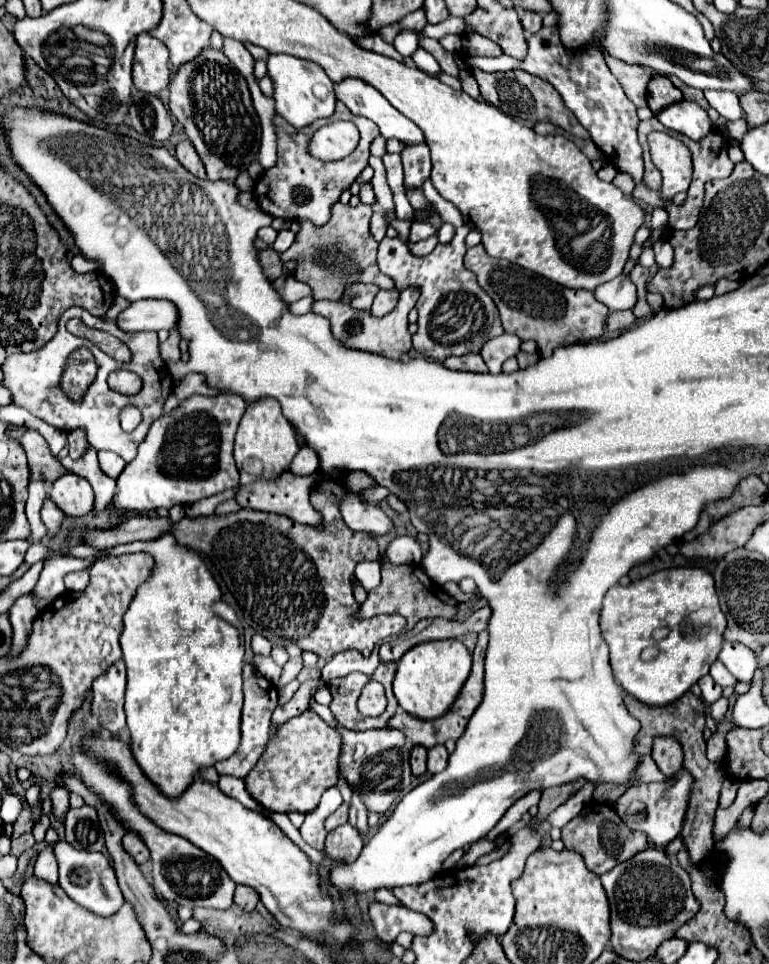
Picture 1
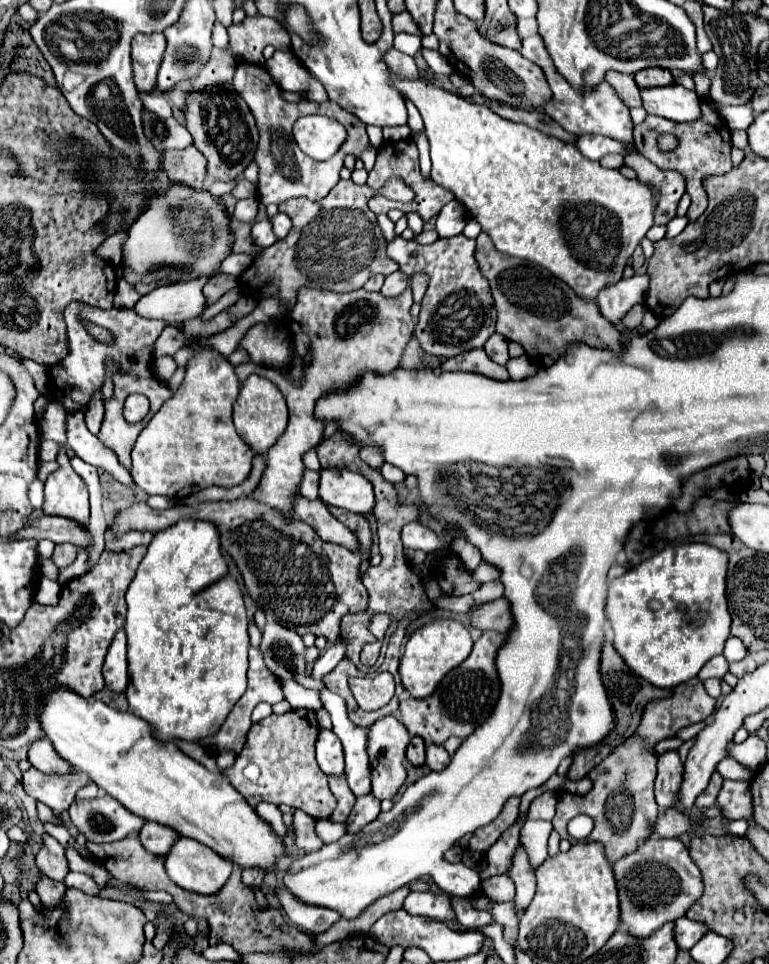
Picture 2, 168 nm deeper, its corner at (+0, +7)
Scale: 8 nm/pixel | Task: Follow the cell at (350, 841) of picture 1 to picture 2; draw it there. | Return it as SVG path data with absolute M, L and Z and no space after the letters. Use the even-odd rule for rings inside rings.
M367 793L363 797L357 797L353 813L347 819L349 833L359 833L365 825L375 821L379 813L381 813L381 801L375 799L371 793Z

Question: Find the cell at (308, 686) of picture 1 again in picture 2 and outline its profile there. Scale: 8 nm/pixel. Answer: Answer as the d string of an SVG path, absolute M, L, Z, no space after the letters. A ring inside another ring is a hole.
M337 639L333 645L329 645L325 653L315 661L313 671L311 671L313 677L321 679L325 673L329 673L345 657L345 649L347 649L347 643L343 639Z

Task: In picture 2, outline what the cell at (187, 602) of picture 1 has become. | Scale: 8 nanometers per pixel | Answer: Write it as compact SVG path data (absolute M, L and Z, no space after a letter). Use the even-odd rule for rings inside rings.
M187 519L155 535L129 585L125 619L129 659L127 699L131 711L153 725L159 741L197 741L215 733L247 689L249 621L239 583L225 573L227 565L221 555L217 525Z

